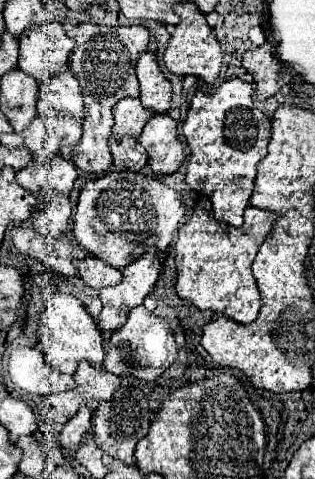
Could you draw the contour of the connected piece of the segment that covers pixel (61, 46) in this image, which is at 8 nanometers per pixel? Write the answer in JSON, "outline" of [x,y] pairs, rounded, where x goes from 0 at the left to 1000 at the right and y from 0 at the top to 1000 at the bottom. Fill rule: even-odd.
{"outline":[[[178,44],[83,61],[83,69],[63,77],[57,144],[133,173],[216,144],[229,102],[235,86]]]}

